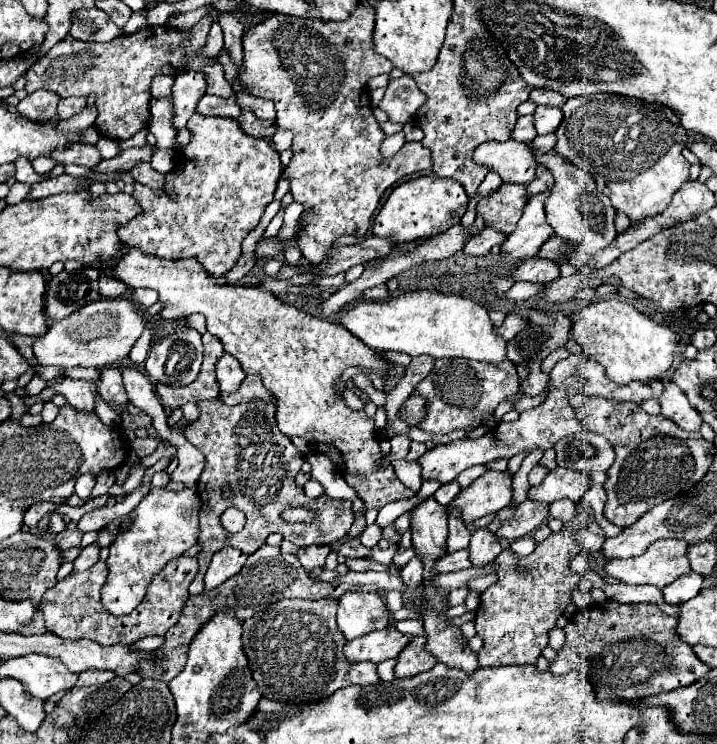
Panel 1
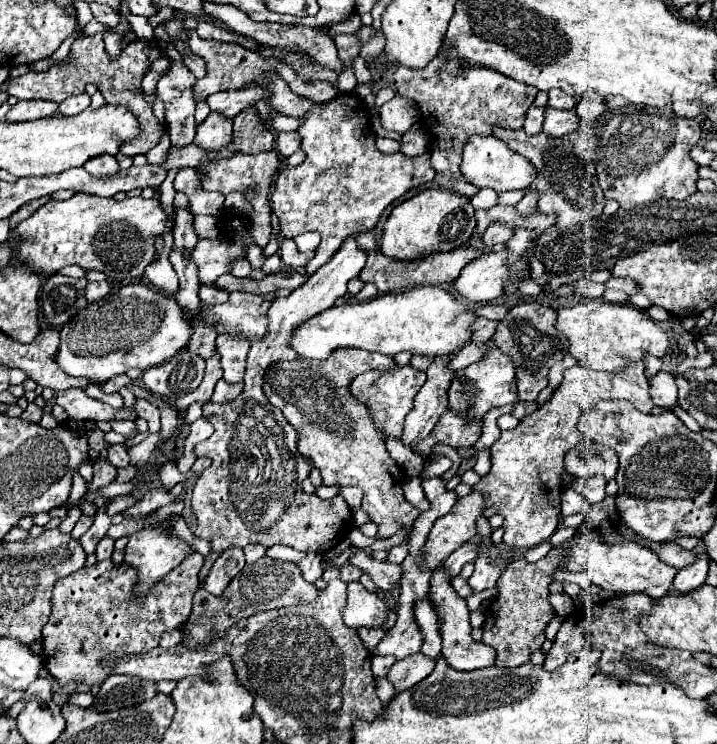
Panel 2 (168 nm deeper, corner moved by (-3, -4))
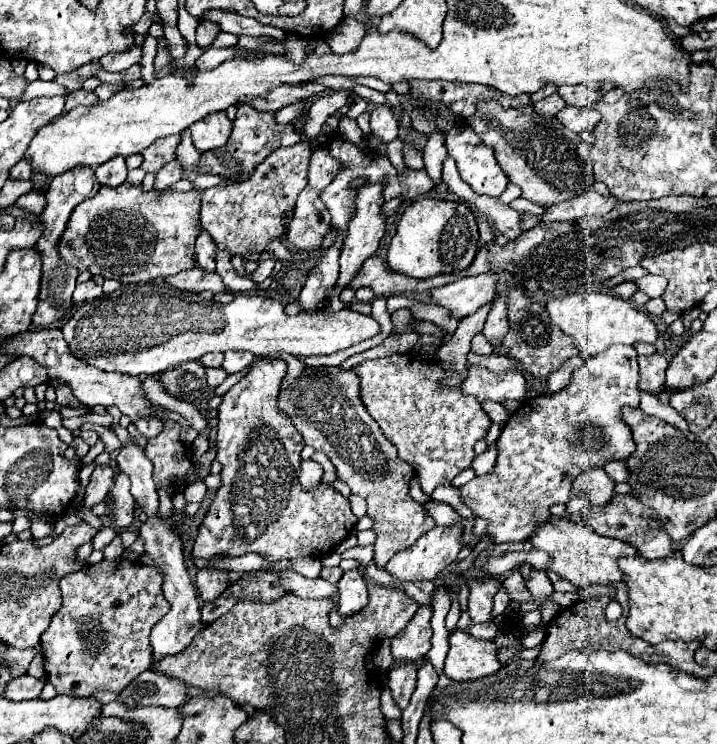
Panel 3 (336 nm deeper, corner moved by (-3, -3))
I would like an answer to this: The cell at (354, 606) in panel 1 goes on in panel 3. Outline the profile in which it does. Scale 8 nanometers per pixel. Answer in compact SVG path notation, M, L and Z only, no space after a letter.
M345 571L341 581L337 583L339 587L339 615L347 617L353 613L359 613L365 609L367 601L369 601L369 593L367 593L367 583L365 579L357 573L357 571Z

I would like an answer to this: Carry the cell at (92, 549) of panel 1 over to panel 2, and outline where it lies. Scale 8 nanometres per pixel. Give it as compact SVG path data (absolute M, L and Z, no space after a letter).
M105 536L105 538L103 538L103 540L99 542L99 544L97 544L95 551L95 554L97 554L97 560L110 559L115 550L114 544L115 540L113 540L113 538Z

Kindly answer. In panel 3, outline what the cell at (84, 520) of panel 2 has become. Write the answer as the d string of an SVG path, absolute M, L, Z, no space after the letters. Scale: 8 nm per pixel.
M99 465L91 473L89 485L85 489L85 503L83 507L87 511L93 509L93 505L107 499L107 489L111 489L111 481L115 481L115 469L111 465Z

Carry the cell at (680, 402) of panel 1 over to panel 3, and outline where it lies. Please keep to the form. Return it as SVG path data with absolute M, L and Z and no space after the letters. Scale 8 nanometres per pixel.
M651 355L651 357L639 357L639 389L651 395L657 395L665 387L665 371L669 361L663 355Z

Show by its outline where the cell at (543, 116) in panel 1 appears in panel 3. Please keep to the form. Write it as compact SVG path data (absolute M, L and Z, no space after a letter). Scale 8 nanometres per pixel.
M565 107L555 115L555 119L561 121L561 125L565 125L567 129L575 133L583 133L595 129L595 125L601 119L601 113L593 107Z

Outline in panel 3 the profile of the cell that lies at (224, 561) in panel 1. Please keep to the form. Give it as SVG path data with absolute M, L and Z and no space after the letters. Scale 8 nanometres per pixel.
M199 569L197 577L195 577L195 587L199 587L199 595L203 601L215 601L229 585L229 571L225 569Z

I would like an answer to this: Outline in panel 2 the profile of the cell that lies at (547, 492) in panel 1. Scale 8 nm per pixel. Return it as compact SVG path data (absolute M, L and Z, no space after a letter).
M595 474L589 478L577 478L571 488L581 494L589 504L597 504L605 498L605 486L607 486L607 480L599 474Z

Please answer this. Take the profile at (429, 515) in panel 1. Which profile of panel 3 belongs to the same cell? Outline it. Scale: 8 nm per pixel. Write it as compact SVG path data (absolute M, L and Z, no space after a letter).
M453 629L449 633L449 653L445 659L445 675L463 681L491 675L501 667L493 641L475 639L467 631Z

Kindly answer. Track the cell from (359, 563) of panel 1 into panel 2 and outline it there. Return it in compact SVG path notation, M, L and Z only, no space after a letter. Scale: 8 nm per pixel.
M347 564L347 566L341 566L341 568L339 568L339 578L341 578L345 584L359 580L359 576L361 576L361 570L359 570L357 566L353 566L353 564Z

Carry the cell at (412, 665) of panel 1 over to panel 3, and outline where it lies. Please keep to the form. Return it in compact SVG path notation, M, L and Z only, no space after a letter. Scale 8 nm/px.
M413 661L399 665L399 667L393 667L389 671L387 685L389 685L399 709L405 709L409 705L411 693L415 691L415 681L417 681L417 667Z

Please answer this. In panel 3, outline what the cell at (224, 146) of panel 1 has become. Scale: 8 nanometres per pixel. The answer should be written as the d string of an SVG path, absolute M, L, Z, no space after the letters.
M211 113L211 117L203 117L203 121L191 125L191 135L193 145L201 151L223 147L231 135L231 121L227 113Z

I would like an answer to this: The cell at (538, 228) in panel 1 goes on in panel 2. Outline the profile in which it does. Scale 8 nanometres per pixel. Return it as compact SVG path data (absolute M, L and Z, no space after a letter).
M507 250L487 252L479 262L463 268L463 274L455 280L455 290L471 304L483 304L503 294L503 278L507 278Z

